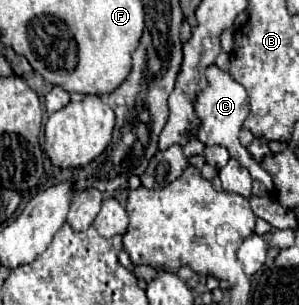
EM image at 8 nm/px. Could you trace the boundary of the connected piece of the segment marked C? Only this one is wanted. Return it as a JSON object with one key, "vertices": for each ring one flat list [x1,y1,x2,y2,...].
{"vertices":[[211,65,205,69,209,87,205,91,199,93,197,101,195,101,195,111,197,117,201,119,201,127,195,131,195,139,203,141,205,145,223,145,227,147,229,155,235,157,243,167,247,167,251,171,253,177,253,195,257,197,269,197,273,193,273,181,269,177,267,171,263,171,259,167,259,163,255,163,255,159,249,155,249,151,239,143,239,131,243,127,245,117,249,115,249,97,243,85,239,85,229,73,221,71,219,67]]}

